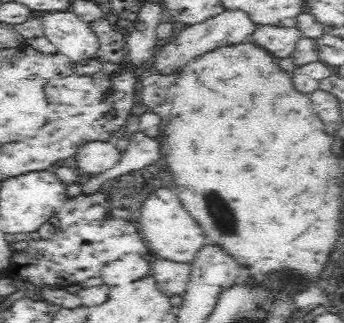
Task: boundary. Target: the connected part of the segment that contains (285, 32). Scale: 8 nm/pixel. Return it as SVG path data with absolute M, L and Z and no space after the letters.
M257 25L249 32L247 43L257 46L267 52L273 60L289 56L293 44L301 38L301 33L295 27L276 27L273 25Z

